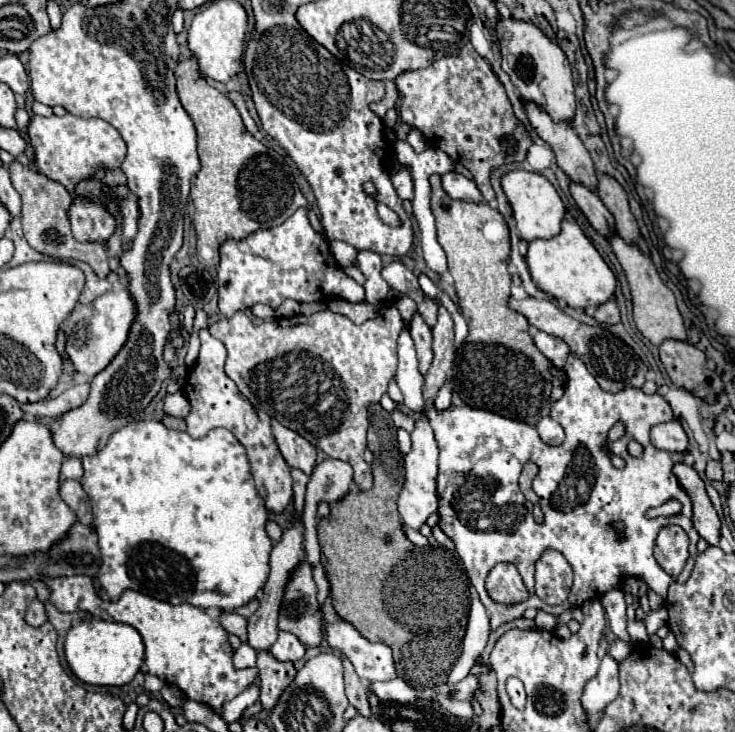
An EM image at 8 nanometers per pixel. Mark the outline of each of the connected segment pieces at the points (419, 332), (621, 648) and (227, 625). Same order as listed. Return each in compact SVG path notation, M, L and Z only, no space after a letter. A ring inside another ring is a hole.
M419 313L413 315L413 319L409 321L409 333L415 341L415 349L417 349L417 359L419 359L419 371L425 375L431 359L433 359L433 351L431 351L431 329L427 327L427 323L423 323L423 317Z
M619 639L613 641L611 647L609 647L609 655L611 655L615 661L623 661L623 659L629 655L629 651L631 651L629 645L627 645L625 641L619 641Z
M221 613L219 623L223 625L223 629L225 629L227 633L237 635L243 643L247 641L247 629L245 629L247 621L245 621L241 615L237 615L237 613Z

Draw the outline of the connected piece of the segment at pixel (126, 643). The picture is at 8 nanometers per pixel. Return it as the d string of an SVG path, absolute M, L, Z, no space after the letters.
M103 619L81 621L73 625L65 639L65 659L69 669L83 683L89 685L125 685L129 683L143 663L141 635L125 623L109 623Z

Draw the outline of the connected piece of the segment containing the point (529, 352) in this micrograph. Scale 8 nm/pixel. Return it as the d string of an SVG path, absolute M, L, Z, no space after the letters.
M431 175L431 211L437 223L437 239L443 251L447 253L449 273L455 281L455 291L459 297L461 313L467 321L469 335L461 345L461 355L457 349L455 369L453 369L453 391L463 399L469 407L479 407L507 419L523 421L535 425L539 419L547 417L551 411L551 365L535 347L531 335L527 333L529 325L527 319L507 307L509 289L511 289L511 275L507 271L507 257L510 255L510 235L507 224L499 211L491 209L485 203L471 203L471 201L455 201L451 199L443 187L439 175Z

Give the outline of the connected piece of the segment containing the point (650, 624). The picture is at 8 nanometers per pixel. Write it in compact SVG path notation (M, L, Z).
M661 607L661 609L657 609L657 611L651 611L651 613L647 615L647 619L645 619L645 627L647 627L649 637L655 635L655 631L657 631L661 625L665 625L665 621L667 621L667 609L665 609L665 607Z

